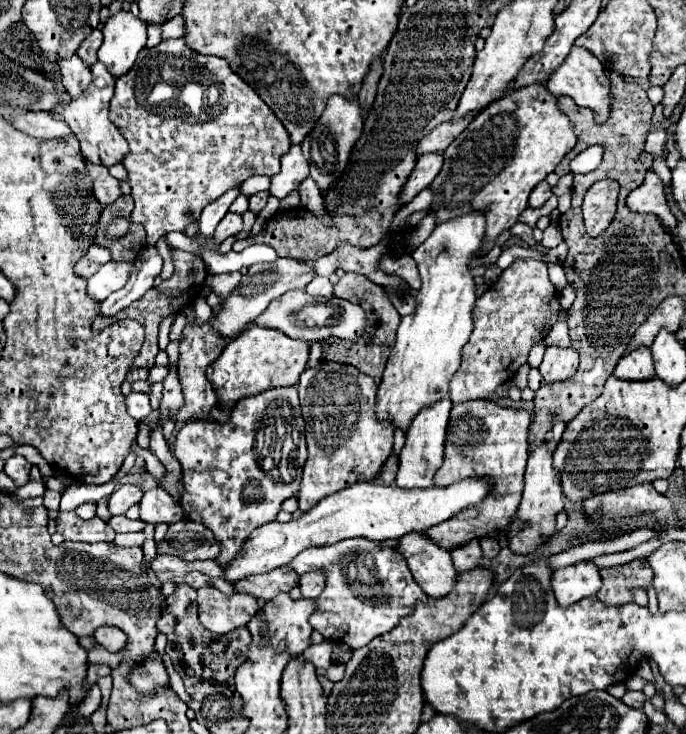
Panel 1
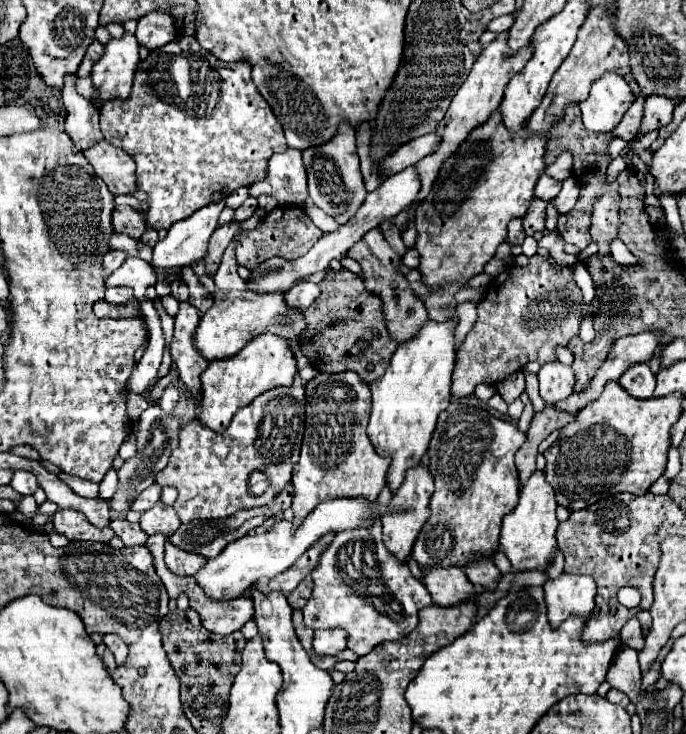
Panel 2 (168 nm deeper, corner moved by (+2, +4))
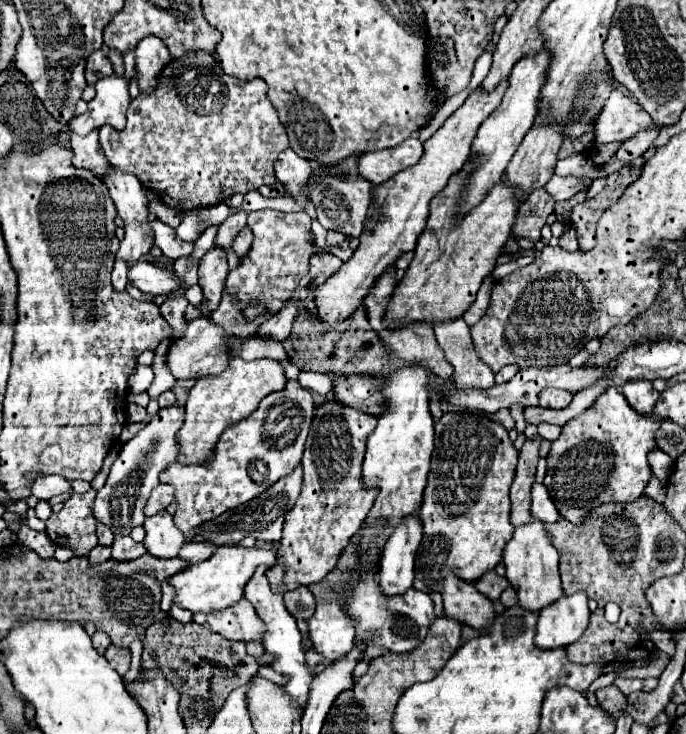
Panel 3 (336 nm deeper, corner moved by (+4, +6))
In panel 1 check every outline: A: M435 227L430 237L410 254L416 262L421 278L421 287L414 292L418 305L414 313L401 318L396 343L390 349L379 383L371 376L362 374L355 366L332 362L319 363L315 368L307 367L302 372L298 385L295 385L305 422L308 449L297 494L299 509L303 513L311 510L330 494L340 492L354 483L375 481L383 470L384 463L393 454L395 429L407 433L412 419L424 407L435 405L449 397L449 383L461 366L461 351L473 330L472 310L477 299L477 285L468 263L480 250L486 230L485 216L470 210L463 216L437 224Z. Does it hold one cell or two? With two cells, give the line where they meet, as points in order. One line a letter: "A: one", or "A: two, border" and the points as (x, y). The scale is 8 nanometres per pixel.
A: two, border (377, 383), (373, 412), (379, 419), (388, 421), (395, 428)

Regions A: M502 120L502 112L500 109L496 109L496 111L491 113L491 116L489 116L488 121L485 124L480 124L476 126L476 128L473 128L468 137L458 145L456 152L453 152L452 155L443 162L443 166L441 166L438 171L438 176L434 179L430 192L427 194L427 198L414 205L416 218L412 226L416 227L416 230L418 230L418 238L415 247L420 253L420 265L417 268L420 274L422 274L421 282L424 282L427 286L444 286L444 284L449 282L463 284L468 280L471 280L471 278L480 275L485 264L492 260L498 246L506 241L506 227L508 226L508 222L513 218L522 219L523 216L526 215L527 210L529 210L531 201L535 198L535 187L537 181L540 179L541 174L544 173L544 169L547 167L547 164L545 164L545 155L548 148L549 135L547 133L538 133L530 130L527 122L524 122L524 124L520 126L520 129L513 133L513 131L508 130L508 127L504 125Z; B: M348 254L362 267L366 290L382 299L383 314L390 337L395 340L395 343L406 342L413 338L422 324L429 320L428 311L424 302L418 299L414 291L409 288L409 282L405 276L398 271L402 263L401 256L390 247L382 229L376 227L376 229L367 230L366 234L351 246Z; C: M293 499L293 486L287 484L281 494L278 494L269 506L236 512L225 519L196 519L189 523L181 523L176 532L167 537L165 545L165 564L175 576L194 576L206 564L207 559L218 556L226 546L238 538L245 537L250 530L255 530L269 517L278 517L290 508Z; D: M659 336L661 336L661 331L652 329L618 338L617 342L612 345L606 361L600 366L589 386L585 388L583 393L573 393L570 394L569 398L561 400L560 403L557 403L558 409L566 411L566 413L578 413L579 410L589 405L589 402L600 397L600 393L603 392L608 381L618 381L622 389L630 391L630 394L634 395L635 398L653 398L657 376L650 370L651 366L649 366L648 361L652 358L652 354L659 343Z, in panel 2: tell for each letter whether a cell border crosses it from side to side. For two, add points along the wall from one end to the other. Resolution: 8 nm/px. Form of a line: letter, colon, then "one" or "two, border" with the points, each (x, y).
A: one
B: one
C: two, border (167, 541), (182, 549), (198, 553), (206, 559)
D: two, border (647, 363), (640, 361), (632, 364), (616, 380)

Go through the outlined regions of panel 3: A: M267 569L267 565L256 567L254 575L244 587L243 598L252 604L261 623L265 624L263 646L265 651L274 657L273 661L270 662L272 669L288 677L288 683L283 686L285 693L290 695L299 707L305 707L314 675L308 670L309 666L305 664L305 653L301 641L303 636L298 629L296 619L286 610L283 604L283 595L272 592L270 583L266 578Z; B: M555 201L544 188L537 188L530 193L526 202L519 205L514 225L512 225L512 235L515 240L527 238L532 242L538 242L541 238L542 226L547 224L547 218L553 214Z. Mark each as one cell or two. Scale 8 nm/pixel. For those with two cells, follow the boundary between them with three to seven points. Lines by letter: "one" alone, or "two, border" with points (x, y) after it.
A: one
B: one

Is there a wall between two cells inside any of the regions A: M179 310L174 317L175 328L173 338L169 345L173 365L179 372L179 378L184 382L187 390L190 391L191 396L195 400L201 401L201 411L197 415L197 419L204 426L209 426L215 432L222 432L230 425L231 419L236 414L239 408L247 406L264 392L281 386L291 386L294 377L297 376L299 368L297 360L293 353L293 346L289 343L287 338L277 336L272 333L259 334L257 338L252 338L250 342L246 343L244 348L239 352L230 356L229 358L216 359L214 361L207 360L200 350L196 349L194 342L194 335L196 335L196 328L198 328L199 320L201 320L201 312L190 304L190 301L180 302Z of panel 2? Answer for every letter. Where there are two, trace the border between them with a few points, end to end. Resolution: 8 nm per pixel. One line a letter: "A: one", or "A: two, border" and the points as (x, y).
A: two, border (209, 361), (199, 376), (200, 399)

